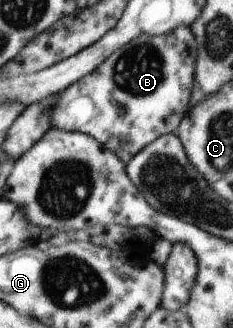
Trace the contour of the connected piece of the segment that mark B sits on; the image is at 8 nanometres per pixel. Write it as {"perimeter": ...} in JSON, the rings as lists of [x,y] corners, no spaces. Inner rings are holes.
{"perimeter":[[[179,26],[165,35],[140,35],[115,50],[91,73],[67,86],[50,108],[50,126],[91,136],[126,164],[159,136],[177,131],[190,109],[190,89],[193,87],[195,66],[197,48],[193,30],[187,26]]]}

